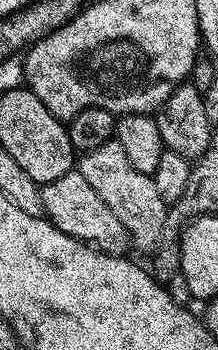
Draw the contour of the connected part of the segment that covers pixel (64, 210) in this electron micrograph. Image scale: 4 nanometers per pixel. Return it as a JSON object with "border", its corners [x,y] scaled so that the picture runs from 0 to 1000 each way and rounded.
{"border":[[[358,489],[307,494],[284,500],[284,511],[248,511],[179,531],[174,549],[197,617],[234,631],[248,649],[266,649],[266,660],[321,671],[417,711],[500,729],[564,726],[569,709],[592,709],[587,666],[541,637],[523,609],[468,580],[431,534],[413,534],[413,523],[394,523],[394,511],[376,511]]]}

